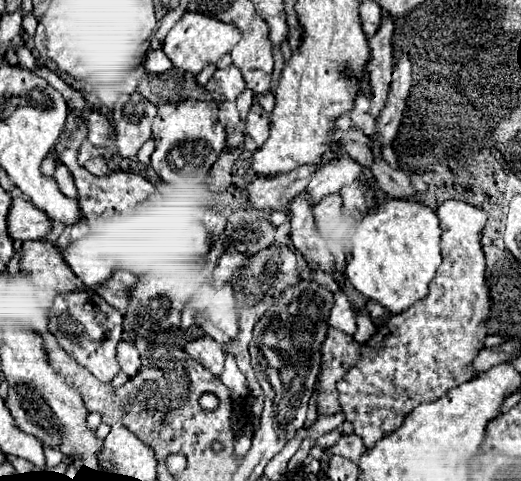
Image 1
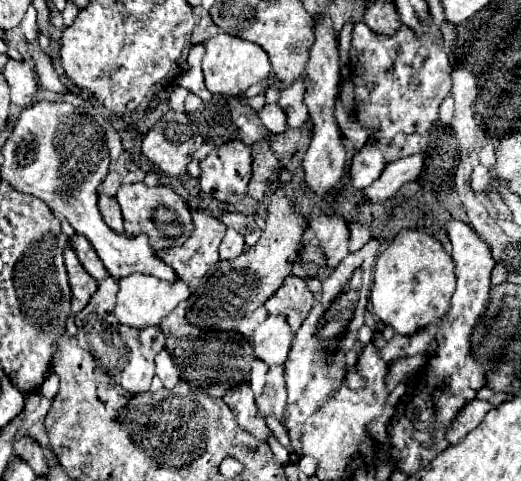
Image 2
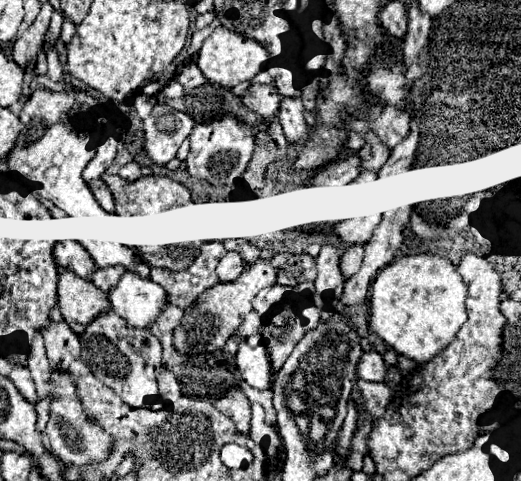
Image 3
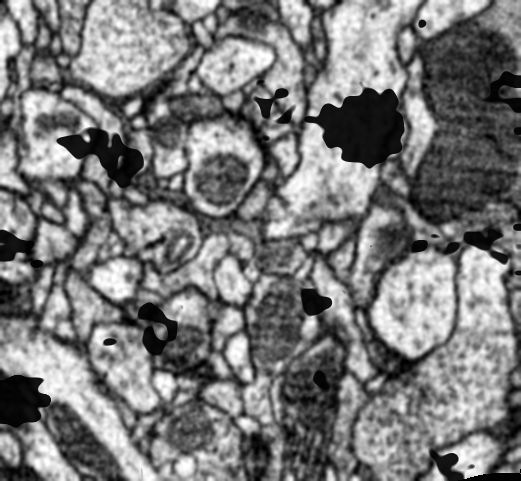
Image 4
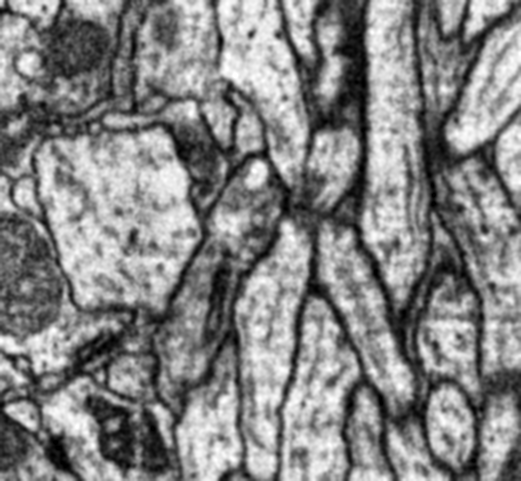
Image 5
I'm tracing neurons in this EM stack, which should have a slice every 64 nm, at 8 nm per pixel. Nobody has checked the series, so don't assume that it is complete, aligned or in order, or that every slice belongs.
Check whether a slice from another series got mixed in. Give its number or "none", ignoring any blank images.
5

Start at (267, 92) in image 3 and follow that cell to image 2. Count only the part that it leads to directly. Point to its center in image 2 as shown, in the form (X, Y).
(273, 117)

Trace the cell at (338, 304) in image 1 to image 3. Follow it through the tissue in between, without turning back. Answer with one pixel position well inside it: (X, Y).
(371, 368)

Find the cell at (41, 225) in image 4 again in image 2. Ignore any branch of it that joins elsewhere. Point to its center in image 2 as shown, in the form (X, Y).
(88, 258)

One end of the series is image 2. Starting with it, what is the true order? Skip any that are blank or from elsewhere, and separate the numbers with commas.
2, 3, 1, 4

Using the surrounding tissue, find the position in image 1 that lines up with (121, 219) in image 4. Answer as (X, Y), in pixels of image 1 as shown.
(86, 195)

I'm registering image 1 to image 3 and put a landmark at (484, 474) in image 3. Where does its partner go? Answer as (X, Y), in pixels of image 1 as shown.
(460, 422)

